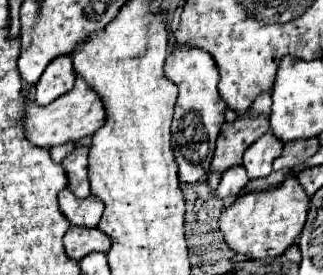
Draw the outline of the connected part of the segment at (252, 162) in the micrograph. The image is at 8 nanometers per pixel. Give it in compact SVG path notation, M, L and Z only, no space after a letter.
M267 130L255 144L251 144L251 148L247 148L243 156L243 166L249 178L255 180L255 178L269 176L273 170L271 164L281 154L281 150L283 150L283 142L275 138L271 130Z

